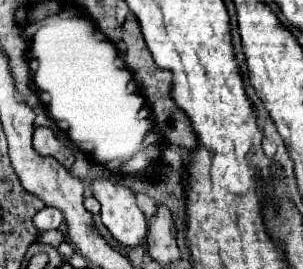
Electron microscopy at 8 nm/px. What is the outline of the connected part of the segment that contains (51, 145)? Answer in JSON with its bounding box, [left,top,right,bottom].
[34,128,74,168]

